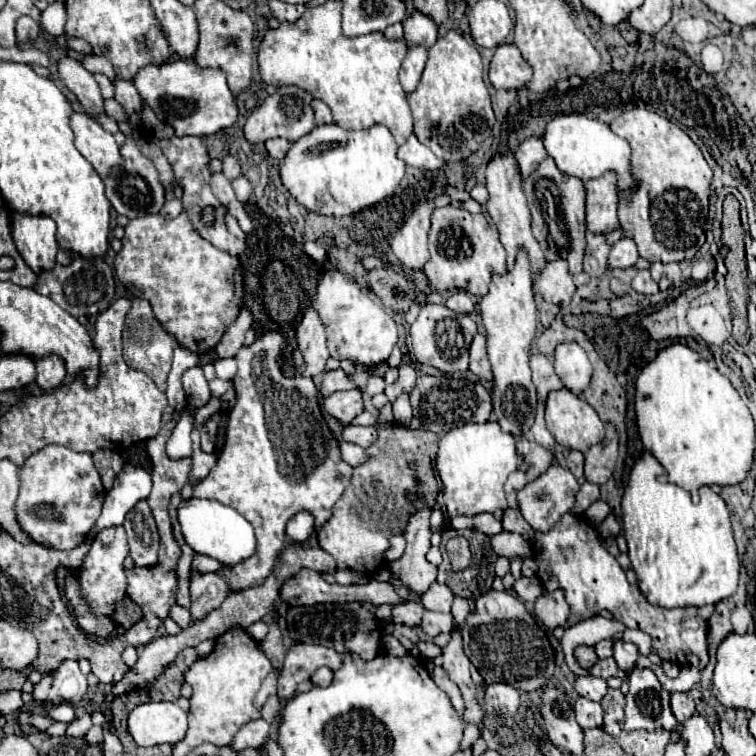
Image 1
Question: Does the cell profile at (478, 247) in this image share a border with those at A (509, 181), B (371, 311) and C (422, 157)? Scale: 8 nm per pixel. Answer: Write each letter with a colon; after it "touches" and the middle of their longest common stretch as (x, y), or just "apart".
A: touches (499, 237)
B: apart
C: apart

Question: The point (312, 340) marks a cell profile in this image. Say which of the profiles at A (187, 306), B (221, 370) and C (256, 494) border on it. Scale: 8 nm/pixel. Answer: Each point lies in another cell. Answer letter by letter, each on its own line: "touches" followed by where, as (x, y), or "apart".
A: apart
B: apart
C: touches (307, 375)

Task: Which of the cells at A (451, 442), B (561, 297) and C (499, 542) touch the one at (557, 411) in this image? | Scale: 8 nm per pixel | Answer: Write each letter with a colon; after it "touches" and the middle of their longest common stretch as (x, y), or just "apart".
A: apart
B: apart
C: apart

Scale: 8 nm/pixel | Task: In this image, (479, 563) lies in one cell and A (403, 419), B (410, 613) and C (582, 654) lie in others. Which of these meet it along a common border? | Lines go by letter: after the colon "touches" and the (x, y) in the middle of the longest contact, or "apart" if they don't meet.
A: apart
B: apart
C: apart

